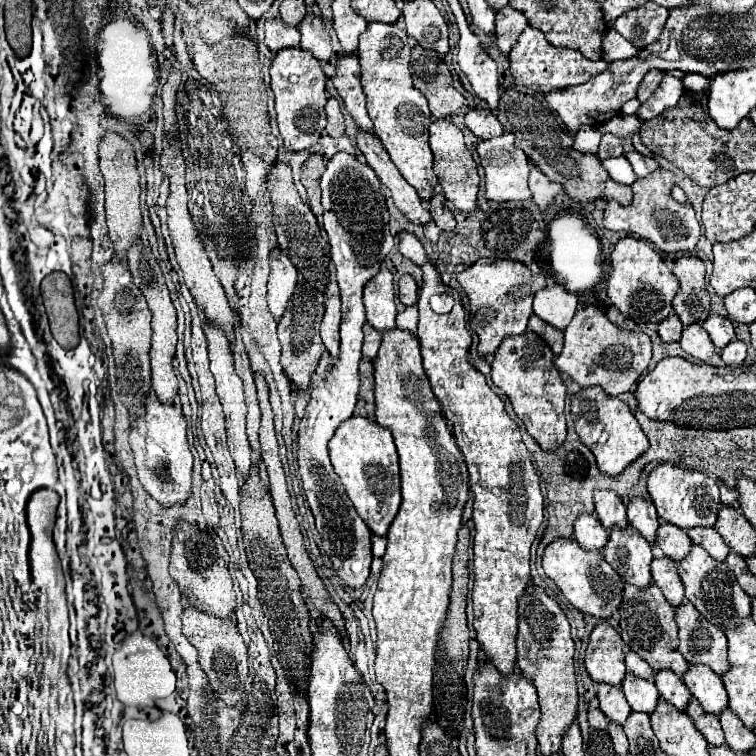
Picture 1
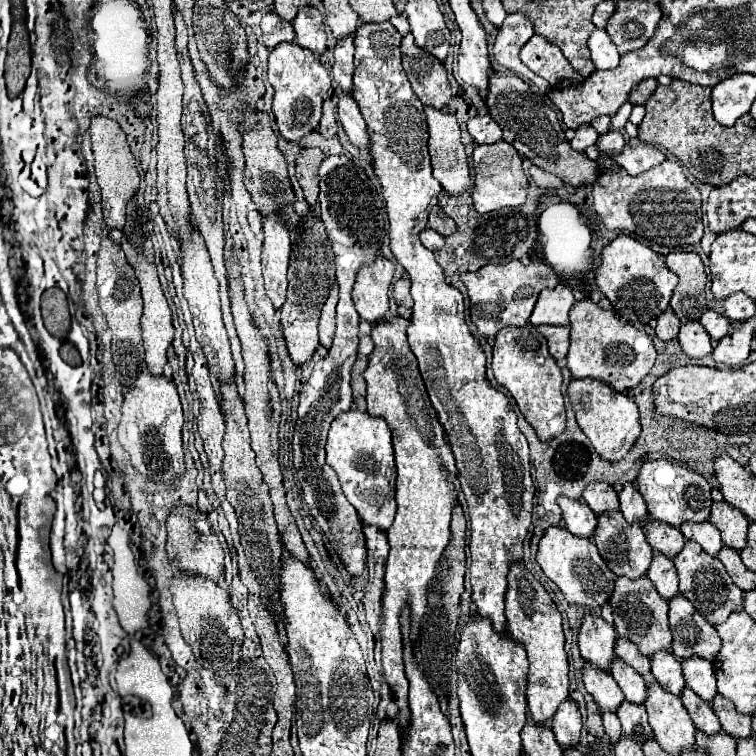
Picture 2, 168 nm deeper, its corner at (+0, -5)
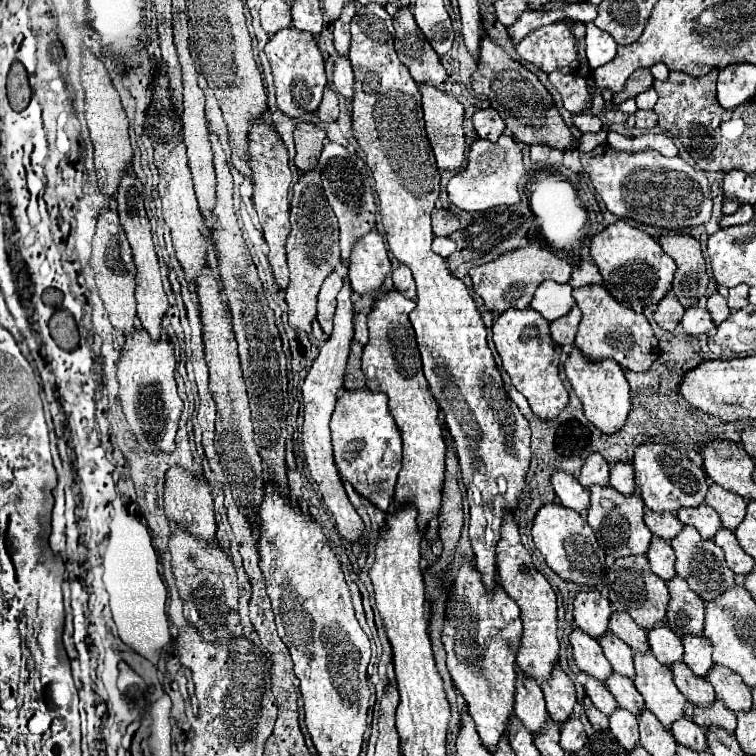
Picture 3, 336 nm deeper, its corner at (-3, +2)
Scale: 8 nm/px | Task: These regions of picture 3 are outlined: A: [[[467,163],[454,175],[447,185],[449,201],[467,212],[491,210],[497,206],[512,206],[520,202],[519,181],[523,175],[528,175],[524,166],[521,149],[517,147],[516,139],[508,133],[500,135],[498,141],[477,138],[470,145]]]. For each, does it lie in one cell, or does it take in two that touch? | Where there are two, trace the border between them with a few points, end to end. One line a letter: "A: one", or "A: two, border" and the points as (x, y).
A: one

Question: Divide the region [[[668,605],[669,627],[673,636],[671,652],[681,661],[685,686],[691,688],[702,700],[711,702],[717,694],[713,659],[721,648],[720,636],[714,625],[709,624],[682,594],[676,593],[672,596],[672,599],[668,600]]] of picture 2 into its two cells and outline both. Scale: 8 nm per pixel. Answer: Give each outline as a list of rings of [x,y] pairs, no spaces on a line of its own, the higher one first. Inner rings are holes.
[[[680,593],[672,596],[668,605],[669,627],[673,636],[672,654],[679,660],[700,656],[713,661],[721,648],[720,636],[714,625],[709,624]]]
[[[690,656],[680,661],[685,686],[691,688],[702,700],[711,702],[717,694],[717,678],[713,661],[707,661],[700,656]]]

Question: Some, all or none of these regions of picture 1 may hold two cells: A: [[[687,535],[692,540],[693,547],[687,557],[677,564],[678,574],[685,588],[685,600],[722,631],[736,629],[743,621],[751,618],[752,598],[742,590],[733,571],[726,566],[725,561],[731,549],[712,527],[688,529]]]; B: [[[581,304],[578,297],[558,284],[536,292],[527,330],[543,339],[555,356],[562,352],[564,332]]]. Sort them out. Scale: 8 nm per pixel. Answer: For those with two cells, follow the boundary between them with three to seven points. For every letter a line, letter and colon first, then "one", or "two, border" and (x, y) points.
A: two, border (693, 545), (698, 544), (713, 558), (724, 562)
B: two, border (533, 314), (537, 314), (545, 322), (548, 322), (562, 332)

